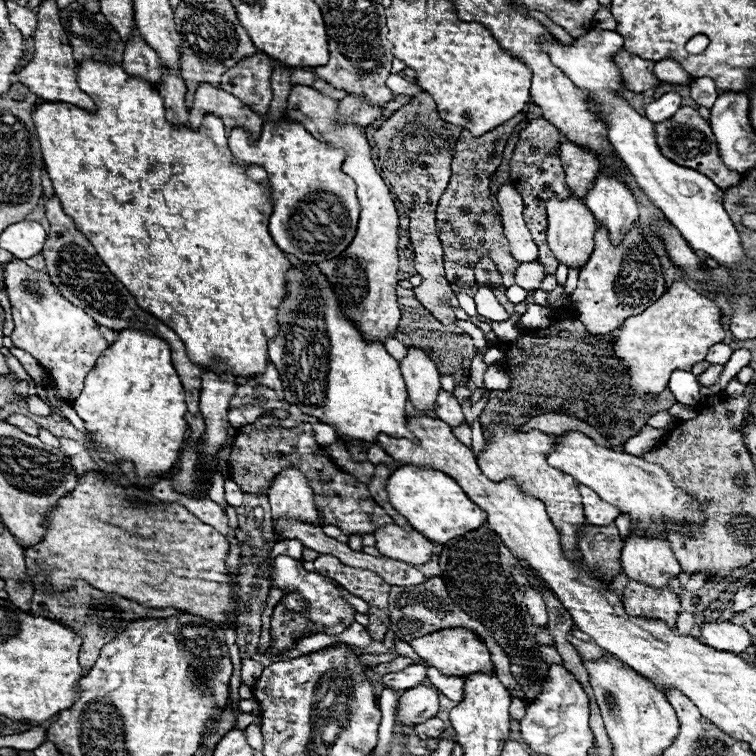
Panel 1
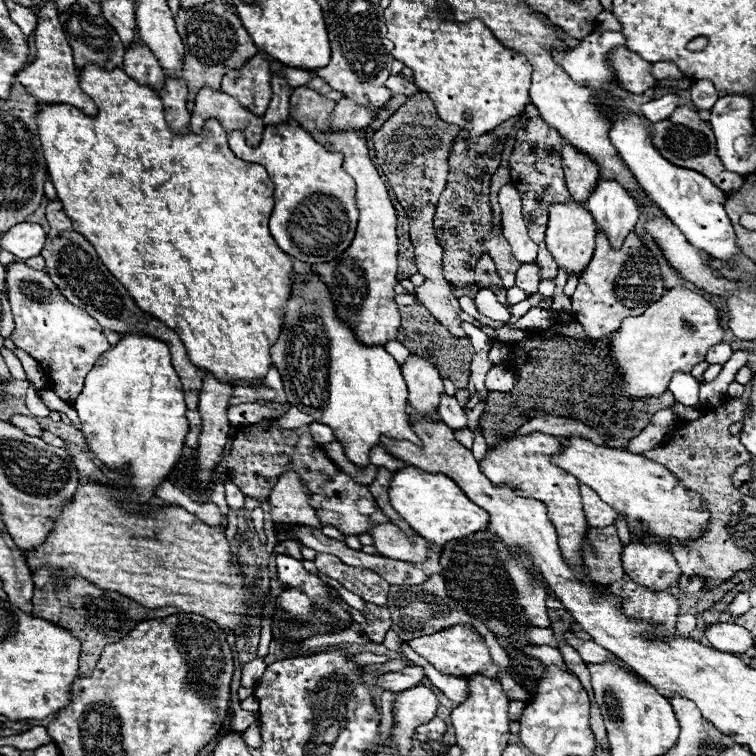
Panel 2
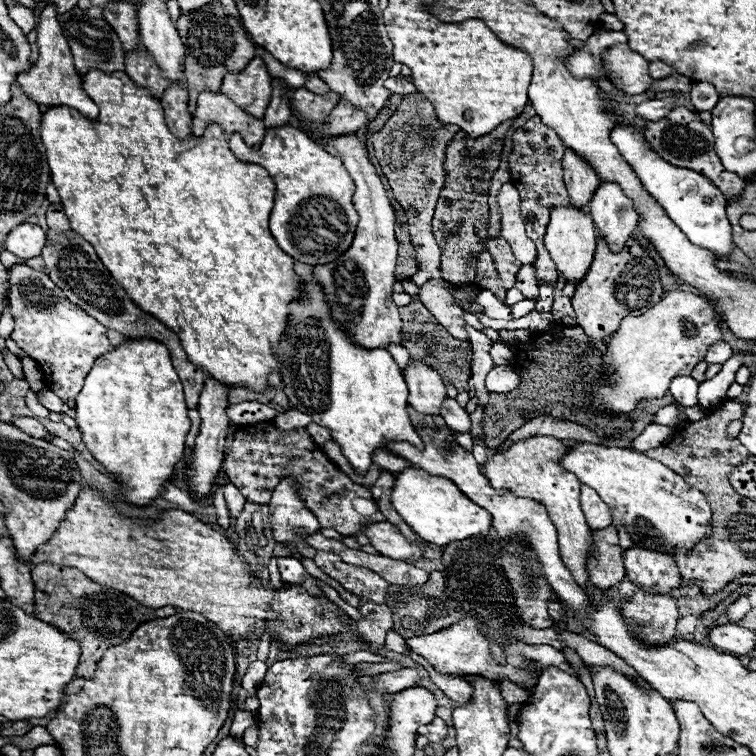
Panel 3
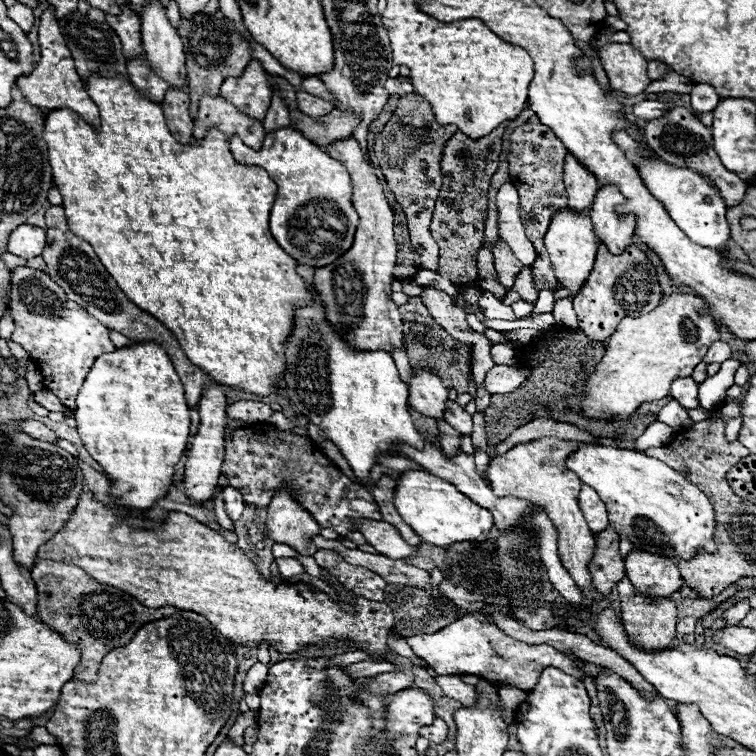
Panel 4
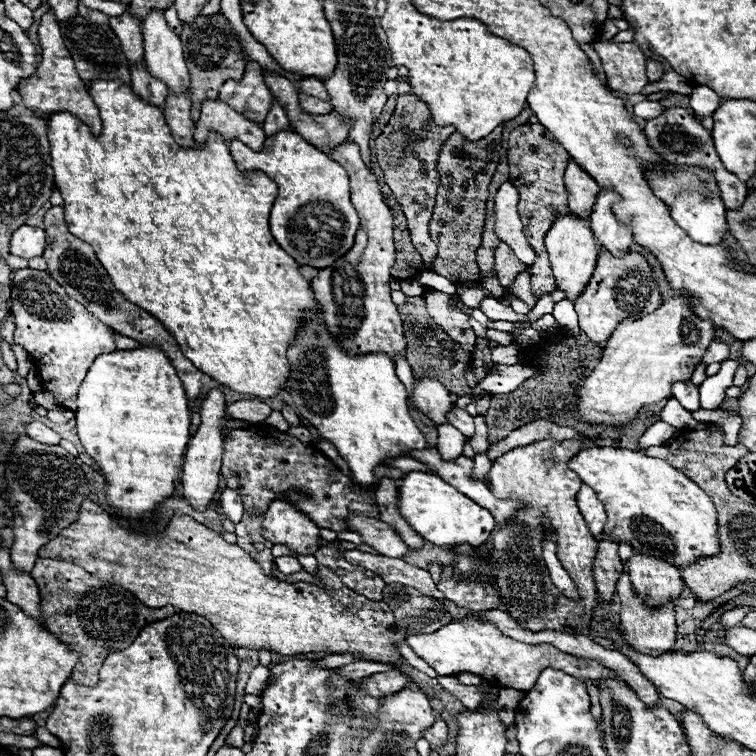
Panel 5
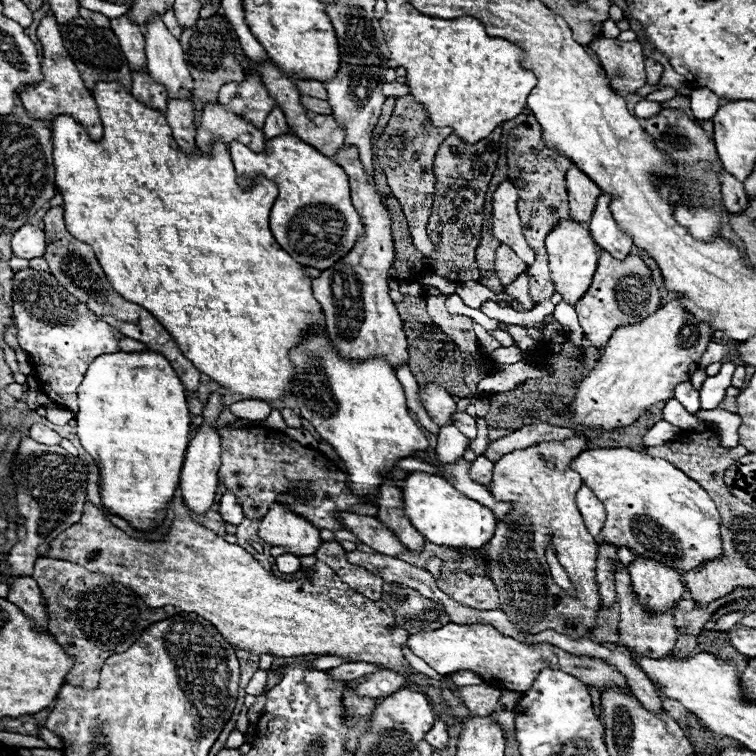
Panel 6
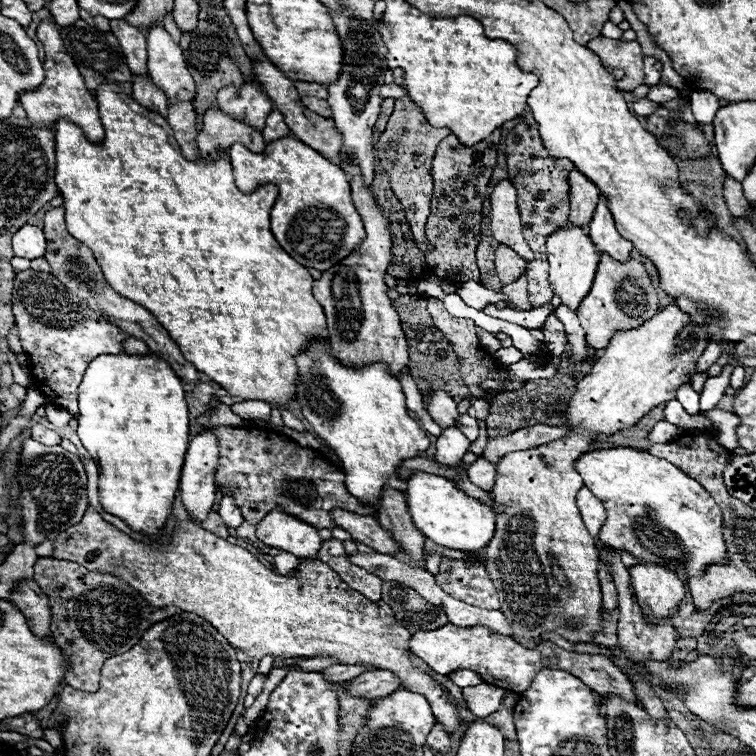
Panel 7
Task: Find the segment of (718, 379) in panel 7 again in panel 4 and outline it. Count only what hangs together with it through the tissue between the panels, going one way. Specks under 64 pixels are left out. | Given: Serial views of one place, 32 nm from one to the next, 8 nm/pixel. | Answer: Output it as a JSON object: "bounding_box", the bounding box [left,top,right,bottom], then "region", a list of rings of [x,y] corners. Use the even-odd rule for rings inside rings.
{"bounding_box":[700,360,742,410],"region":[[[726,360],[718,374],[706,378],[700,384],[700,406],[706,410],[716,410],[726,400],[726,390],[734,384],[734,374],[742,362],[740,360]]]}

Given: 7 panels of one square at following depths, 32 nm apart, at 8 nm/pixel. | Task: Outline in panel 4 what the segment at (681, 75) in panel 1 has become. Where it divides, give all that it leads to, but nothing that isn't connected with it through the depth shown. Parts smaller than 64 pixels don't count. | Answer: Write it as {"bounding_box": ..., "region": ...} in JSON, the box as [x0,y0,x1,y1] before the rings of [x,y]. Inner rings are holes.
{"bounding_box":[648,60,668,80],"region":[[[658,60],[648,62],[648,78],[650,80],[660,80],[666,72],[668,72],[668,66],[664,62],[658,62]]]}

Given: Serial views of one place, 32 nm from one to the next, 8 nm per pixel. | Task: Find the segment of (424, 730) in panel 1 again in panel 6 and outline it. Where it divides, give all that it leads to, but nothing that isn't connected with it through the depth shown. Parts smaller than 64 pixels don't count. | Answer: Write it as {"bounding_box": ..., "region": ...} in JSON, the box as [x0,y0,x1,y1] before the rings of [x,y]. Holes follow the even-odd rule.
{"bounding_box":[424,720,448,750],"region":[[[436,720],[434,722],[434,726],[432,726],[432,730],[426,734],[426,738],[424,738],[432,748],[436,748],[436,750],[444,750],[446,746],[448,746],[448,732],[446,732],[446,724],[444,722],[440,722],[440,720]]]}

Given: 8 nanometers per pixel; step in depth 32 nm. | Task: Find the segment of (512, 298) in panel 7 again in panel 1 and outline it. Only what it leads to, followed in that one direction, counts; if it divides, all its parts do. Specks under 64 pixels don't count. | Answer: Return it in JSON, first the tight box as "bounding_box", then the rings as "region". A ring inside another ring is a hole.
{"bounding_box":[516,262,544,292],"region":[[[532,262],[532,264],[520,264],[518,270],[516,270],[516,284],[520,288],[524,288],[526,292],[534,292],[538,290],[540,282],[544,278],[544,270],[538,262]]]}

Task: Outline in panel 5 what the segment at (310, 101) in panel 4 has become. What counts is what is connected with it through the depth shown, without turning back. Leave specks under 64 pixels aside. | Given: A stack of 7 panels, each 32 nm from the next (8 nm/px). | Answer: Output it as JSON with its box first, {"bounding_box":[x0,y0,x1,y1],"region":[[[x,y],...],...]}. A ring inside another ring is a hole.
{"bounding_box":[300,94,332,114],"region":[[[300,94],[300,106],[310,112],[310,114],[330,114],[332,106],[324,100],[318,100],[314,96],[306,96],[306,94]]]}

